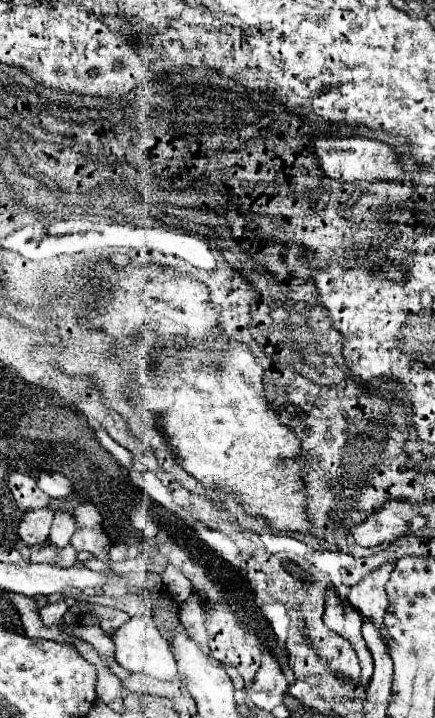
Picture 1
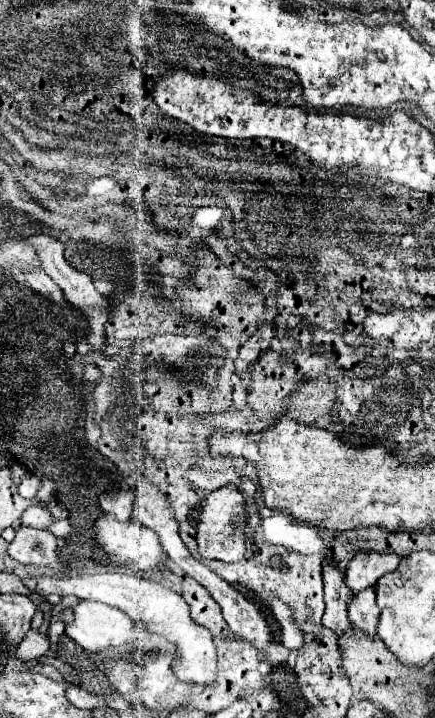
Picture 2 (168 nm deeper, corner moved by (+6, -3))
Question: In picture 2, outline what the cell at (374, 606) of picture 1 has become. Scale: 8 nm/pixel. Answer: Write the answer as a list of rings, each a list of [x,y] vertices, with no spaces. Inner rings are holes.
[[[358,552],[348,568],[346,568],[346,584],[348,588],[358,594],[364,588],[376,586],[378,578],[388,574],[390,570],[396,570],[402,556],[394,552]]]

